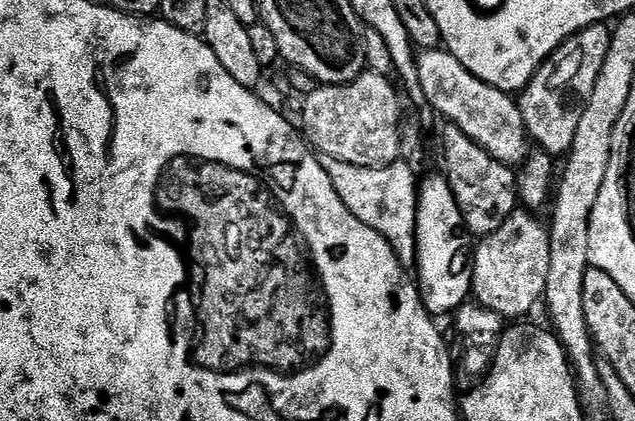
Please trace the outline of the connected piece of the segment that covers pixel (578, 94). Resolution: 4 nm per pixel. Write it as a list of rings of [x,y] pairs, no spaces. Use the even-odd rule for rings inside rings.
[[[599,23],[572,35],[539,67],[536,75],[532,75],[517,98],[529,140],[556,159],[565,158],[572,139],[576,139],[576,126],[584,115],[584,107],[588,107],[592,99],[592,87],[596,87],[600,67],[604,67],[608,55],[611,32],[609,24]]]

